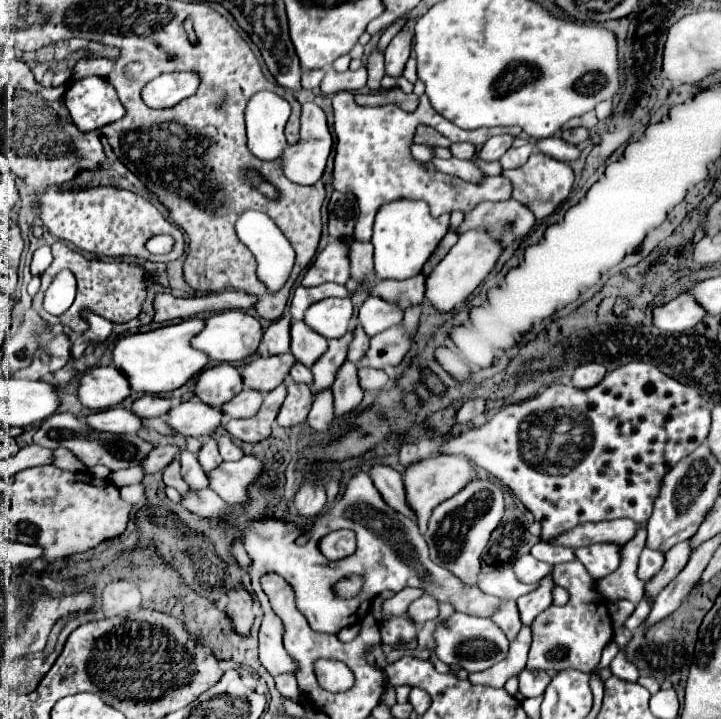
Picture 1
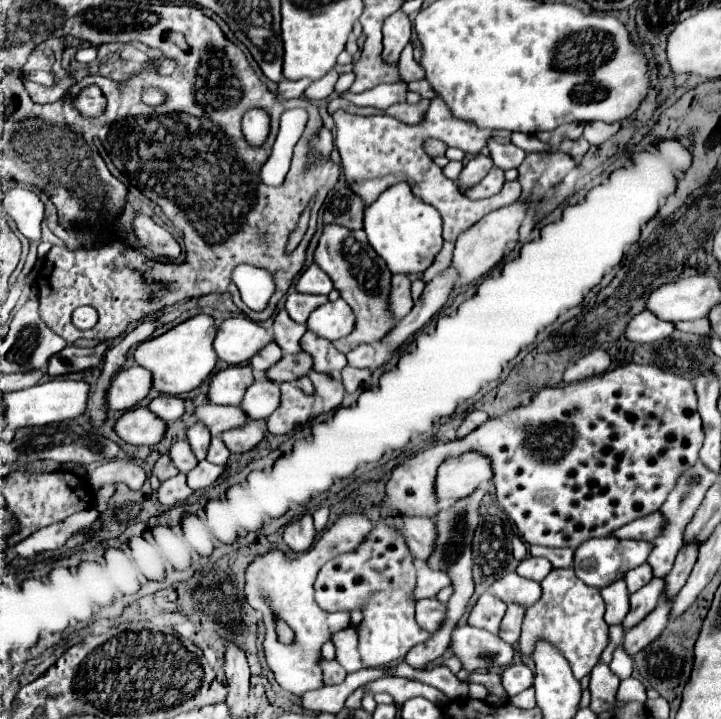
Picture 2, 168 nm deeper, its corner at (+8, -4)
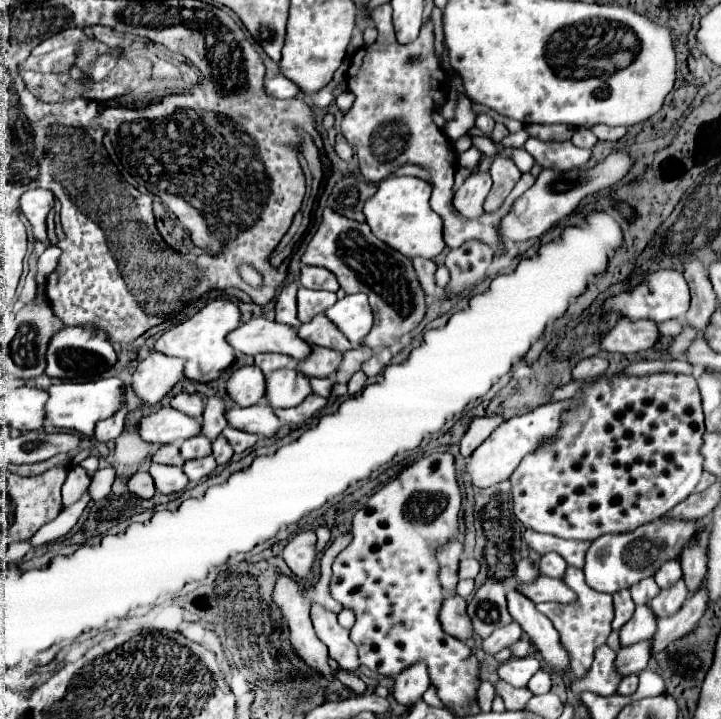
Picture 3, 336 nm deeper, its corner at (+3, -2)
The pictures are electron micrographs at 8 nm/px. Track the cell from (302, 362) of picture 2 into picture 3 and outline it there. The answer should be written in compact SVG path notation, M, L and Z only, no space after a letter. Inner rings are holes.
M313 346L311 354L297 364L297 370L307 378L327 378L329 374L333 374L333 370L337 370L339 362L341 354L337 354L335 350Z

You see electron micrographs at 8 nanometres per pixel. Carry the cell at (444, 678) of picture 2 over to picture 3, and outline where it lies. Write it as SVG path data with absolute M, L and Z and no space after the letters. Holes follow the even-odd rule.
M329 658L328 664L333 670L336 678L339 679L343 685L351 688L354 693L365 694L367 686L358 676L349 676L345 671L339 669L338 663L332 658Z

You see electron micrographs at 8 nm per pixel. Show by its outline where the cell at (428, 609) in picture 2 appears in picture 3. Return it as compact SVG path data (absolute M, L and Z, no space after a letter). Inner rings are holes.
M447 596L443 600L443 606L439 610L439 622L447 634L451 634L457 640L467 640L473 632L471 618L465 610L465 600L461 596Z

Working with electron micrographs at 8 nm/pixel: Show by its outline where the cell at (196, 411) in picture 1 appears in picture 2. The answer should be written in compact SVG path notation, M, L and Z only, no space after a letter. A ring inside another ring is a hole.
M206 404L198 406L194 418L202 420L212 436L220 436L228 428L240 428L240 424L248 422L248 414L240 406L216 406L216 404Z

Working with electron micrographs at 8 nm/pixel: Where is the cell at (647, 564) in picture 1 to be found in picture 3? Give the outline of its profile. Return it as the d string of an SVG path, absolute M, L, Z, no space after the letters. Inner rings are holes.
M645 578L645 580L637 582L637 584L633 584L629 588L629 592L631 592L631 598L633 598L635 604L649 604L651 598L659 592L659 586L655 584L653 578Z

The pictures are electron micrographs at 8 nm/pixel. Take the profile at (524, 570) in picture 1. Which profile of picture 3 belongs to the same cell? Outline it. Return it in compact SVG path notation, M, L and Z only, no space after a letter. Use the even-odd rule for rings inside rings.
M549 552L549 554L541 556L541 560L539 560L539 572L549 578L561 578L565 568L567 568L567 562L555 552Z

